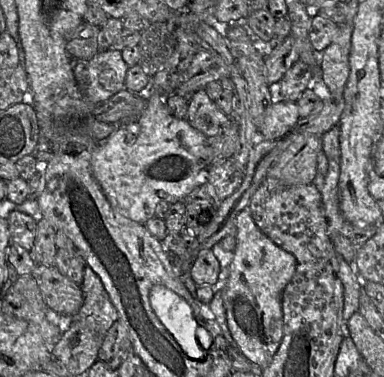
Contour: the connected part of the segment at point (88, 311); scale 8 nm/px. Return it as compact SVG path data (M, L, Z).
M87 264L84 268L84 277L80 287L84 297L83 305L73 316L60 316L61 336L75 320L82 320L91 323L97 333L105 338L109 328L118 320L118 312L100 277Z

